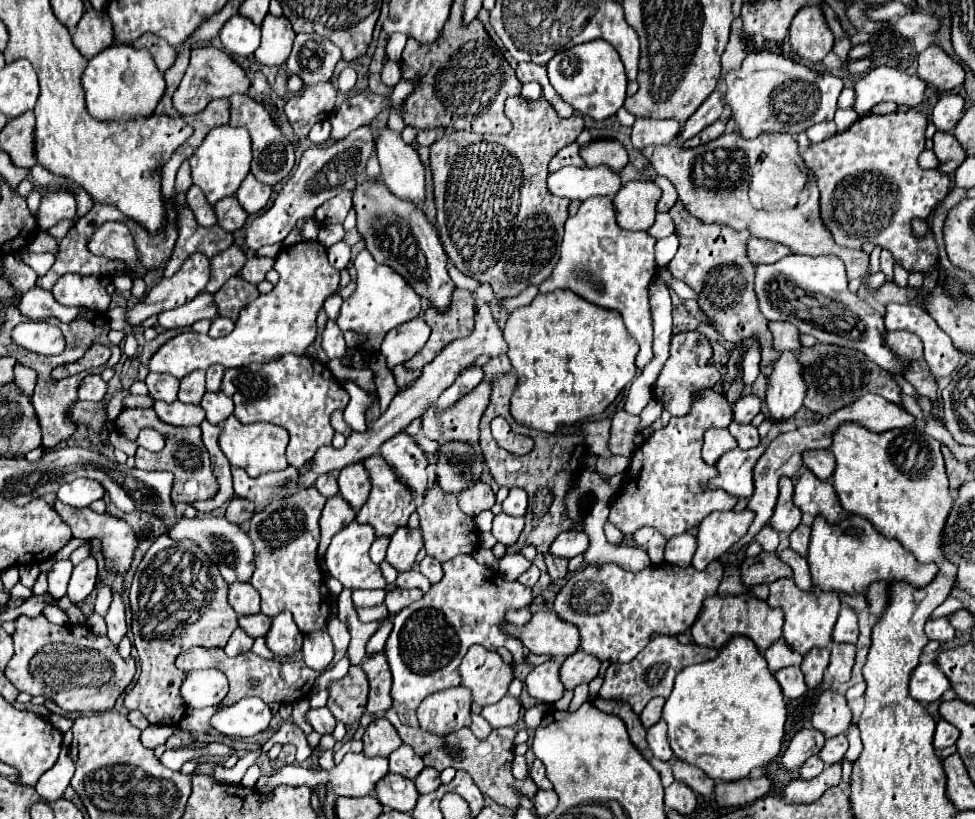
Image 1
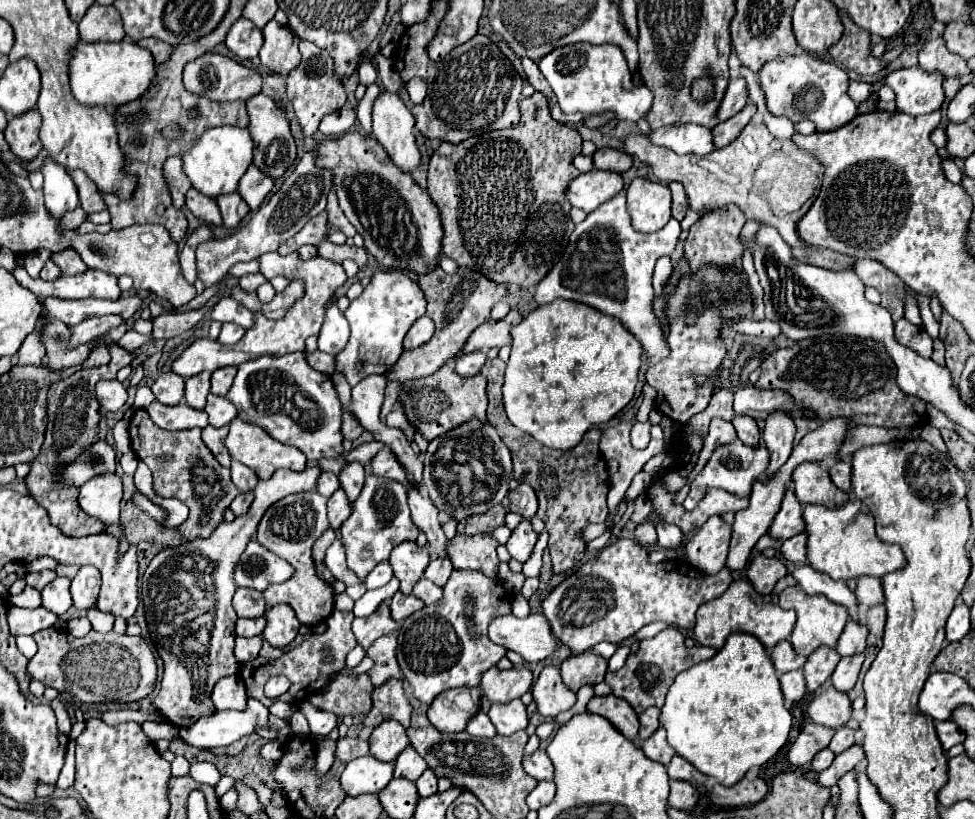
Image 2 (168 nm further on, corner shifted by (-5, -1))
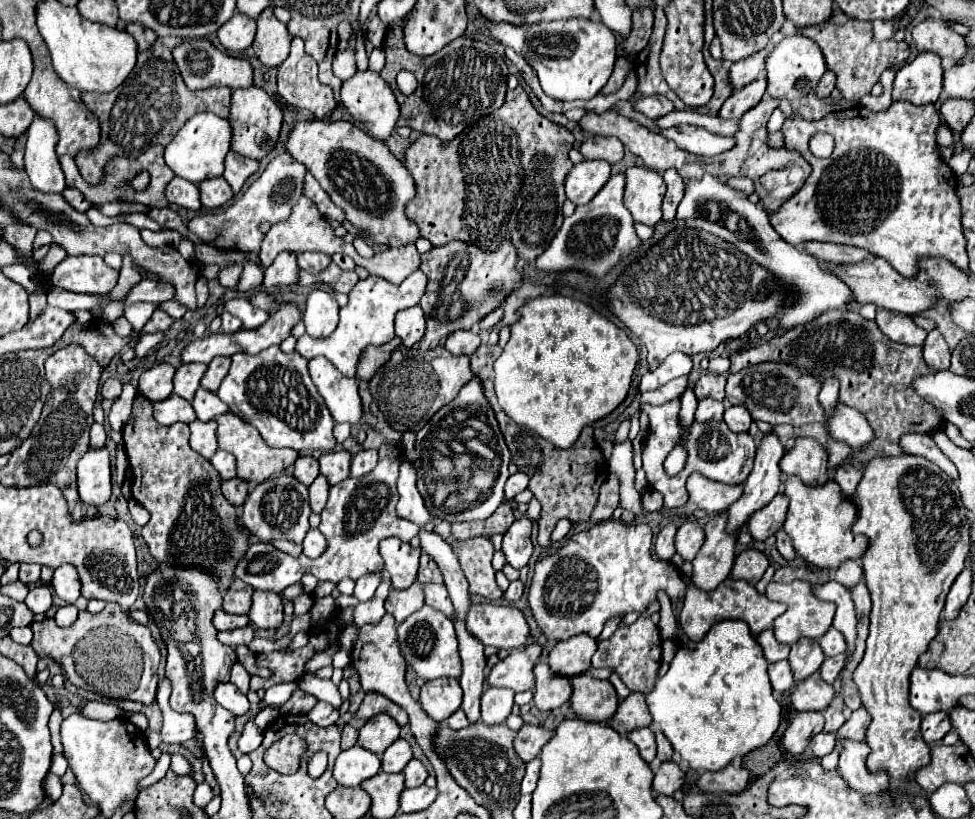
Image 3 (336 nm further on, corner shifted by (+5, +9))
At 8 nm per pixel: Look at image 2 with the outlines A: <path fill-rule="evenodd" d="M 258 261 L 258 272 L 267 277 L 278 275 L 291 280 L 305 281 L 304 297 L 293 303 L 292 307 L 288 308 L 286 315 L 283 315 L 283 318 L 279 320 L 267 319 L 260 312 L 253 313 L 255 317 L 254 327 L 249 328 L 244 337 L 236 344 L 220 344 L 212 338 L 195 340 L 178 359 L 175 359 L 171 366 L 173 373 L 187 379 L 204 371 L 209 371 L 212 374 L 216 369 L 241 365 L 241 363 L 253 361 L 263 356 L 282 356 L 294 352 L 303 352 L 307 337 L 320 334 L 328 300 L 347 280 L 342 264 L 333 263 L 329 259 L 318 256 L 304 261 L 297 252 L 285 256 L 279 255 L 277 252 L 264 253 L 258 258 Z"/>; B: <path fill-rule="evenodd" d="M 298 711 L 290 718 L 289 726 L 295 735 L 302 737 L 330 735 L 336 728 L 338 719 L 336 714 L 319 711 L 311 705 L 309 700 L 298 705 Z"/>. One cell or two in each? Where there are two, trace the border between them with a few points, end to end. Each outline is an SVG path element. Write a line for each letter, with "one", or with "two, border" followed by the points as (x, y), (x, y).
A: one
B: two, border (298, 709), (303, 712), (311, 735)

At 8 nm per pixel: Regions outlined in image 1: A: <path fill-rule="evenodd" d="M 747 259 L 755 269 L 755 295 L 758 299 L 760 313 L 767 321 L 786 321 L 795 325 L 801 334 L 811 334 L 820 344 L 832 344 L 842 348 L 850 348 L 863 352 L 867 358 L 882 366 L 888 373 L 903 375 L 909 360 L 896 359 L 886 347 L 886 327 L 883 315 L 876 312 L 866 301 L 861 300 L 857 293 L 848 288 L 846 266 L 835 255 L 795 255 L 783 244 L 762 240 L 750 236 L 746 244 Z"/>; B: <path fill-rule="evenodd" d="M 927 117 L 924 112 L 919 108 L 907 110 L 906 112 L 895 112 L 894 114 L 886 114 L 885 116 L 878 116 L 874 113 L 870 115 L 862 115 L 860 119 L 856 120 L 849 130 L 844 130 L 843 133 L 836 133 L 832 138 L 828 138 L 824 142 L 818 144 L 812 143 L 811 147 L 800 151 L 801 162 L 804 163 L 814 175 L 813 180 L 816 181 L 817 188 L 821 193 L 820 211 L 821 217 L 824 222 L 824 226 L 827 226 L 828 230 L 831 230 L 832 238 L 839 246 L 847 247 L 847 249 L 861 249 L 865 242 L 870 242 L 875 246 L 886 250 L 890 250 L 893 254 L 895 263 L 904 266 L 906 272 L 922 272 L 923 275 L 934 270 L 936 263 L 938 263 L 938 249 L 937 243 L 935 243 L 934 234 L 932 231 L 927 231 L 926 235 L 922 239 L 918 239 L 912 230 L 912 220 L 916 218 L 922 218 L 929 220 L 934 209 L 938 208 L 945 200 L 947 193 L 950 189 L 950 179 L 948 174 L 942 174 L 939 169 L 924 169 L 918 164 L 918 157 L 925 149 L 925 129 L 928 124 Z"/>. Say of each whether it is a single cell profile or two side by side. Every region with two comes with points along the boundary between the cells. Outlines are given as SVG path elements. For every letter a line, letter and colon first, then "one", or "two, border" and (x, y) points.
A: two, border (790, 253), (771, 263), (761, 263), (755, 266)
B: one

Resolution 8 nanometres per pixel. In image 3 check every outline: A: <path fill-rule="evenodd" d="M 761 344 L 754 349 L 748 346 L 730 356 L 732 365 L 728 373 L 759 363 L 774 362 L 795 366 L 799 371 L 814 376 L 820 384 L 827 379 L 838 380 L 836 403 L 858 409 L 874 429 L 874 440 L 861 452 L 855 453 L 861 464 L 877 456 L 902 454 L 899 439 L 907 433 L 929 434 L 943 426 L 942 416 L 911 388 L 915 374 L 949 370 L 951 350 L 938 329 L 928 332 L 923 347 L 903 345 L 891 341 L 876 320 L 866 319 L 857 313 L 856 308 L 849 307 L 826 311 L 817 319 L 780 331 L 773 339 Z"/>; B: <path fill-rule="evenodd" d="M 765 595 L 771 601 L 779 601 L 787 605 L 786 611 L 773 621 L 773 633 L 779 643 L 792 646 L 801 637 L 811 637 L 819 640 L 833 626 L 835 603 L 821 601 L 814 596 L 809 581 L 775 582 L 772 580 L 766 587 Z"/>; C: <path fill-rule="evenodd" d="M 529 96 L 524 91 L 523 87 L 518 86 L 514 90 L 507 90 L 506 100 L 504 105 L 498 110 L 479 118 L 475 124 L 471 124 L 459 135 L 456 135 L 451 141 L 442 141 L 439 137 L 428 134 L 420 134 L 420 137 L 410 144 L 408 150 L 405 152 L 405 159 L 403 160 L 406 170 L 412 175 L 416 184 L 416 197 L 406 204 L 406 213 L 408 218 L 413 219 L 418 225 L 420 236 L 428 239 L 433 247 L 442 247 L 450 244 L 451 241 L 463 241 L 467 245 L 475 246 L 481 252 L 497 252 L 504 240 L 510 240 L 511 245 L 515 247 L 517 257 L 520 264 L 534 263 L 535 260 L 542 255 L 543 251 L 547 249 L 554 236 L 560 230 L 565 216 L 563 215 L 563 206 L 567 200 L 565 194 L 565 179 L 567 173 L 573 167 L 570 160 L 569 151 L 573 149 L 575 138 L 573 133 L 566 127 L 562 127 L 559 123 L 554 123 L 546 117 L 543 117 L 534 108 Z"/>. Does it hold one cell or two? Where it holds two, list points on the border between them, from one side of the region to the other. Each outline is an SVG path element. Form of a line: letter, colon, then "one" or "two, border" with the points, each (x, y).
A: two, border (923, 347), (922, 360), (934, 369)
B: one
C: one

